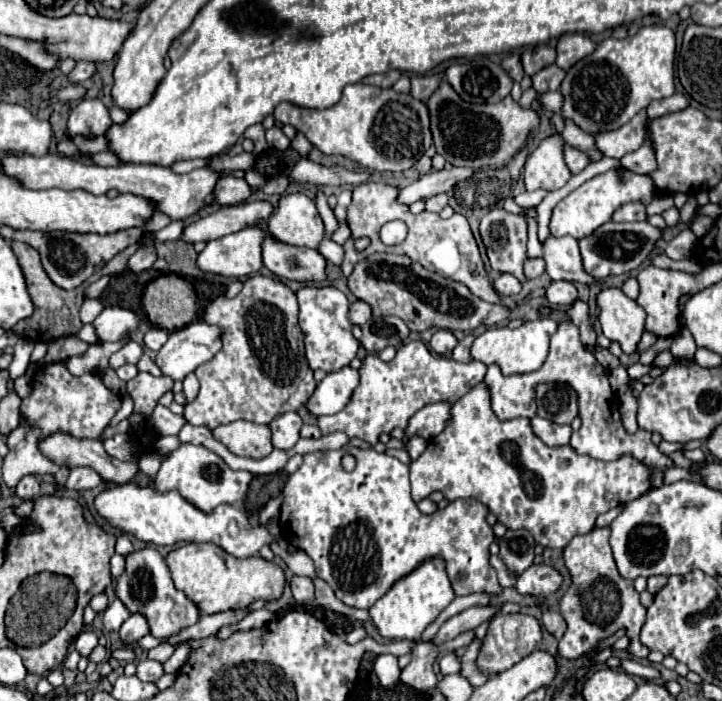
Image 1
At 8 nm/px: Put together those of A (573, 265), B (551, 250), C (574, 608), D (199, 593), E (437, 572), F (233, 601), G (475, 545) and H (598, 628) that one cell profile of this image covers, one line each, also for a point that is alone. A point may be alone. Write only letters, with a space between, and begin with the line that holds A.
A B
C H
D F
E
G

